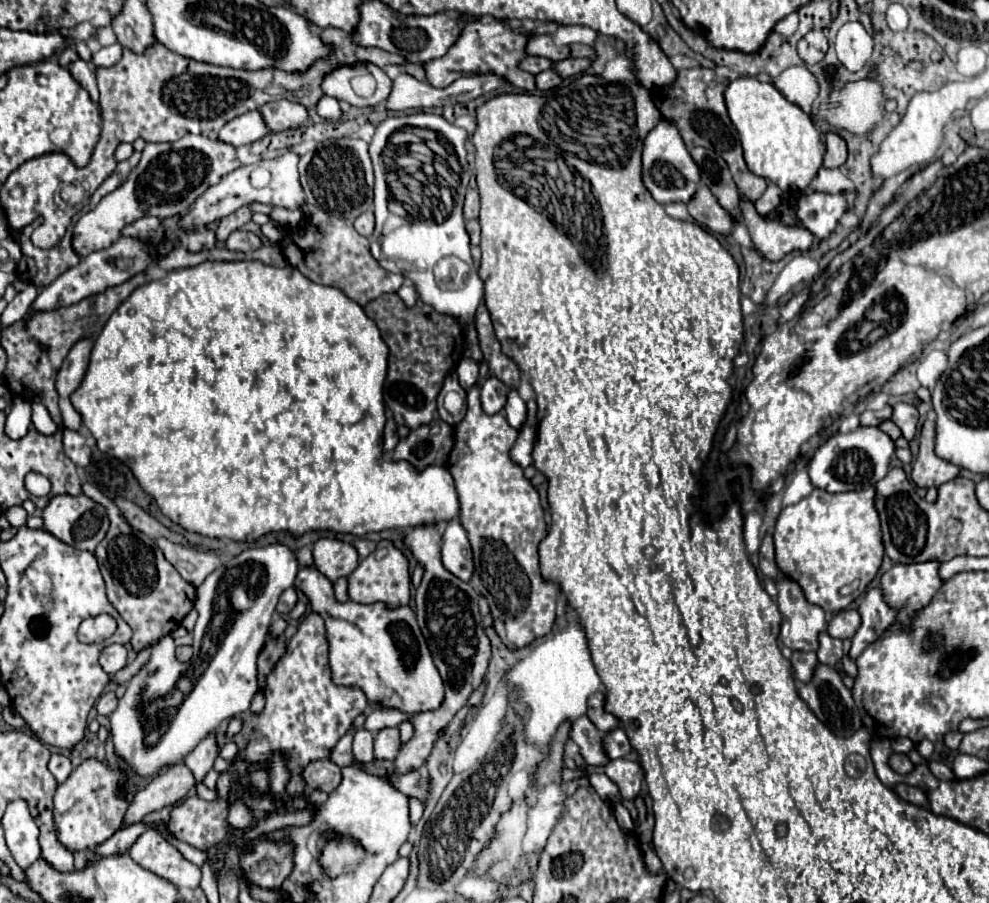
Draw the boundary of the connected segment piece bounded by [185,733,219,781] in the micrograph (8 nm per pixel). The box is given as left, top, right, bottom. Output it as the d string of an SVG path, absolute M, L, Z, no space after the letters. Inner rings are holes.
M211 733L191 751L191 755L185 759L185 765L191 769L197 781L203 781L207 771L213 767L213 761L217 755L219 755L219 747L215 741L215 733Z

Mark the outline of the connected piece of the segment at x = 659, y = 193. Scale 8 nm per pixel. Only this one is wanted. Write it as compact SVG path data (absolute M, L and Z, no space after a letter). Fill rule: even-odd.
M663 119L645 139L643 145L643 183L661 205L673 201L691 201L699 183L699 165L689 155L679 131L673 123Z

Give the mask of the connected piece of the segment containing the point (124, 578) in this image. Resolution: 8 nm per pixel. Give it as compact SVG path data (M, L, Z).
M87 481L83 482L82 491L91 499L99 501L103 507L107 507L107 515L111 517L109 533L97 545L95 557L107 583L107 597L111 605L119 611L119 615L125 619L125 623L133 629L133 649L141 651L179 627L181 619L193 609L195 587L183 581L177 569L163 557L163 551L157 547L155 539L131 529L113 499L105 497Z

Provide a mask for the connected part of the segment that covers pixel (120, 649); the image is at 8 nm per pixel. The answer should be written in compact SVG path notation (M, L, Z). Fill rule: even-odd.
M115 643L113 645L107 645L103 649L101 657L99 657L99 663L101 663L101 667L109 675L113 675L121 667L125 667L125 663L127 663L127 649L125 649L125 645L115 645Z

